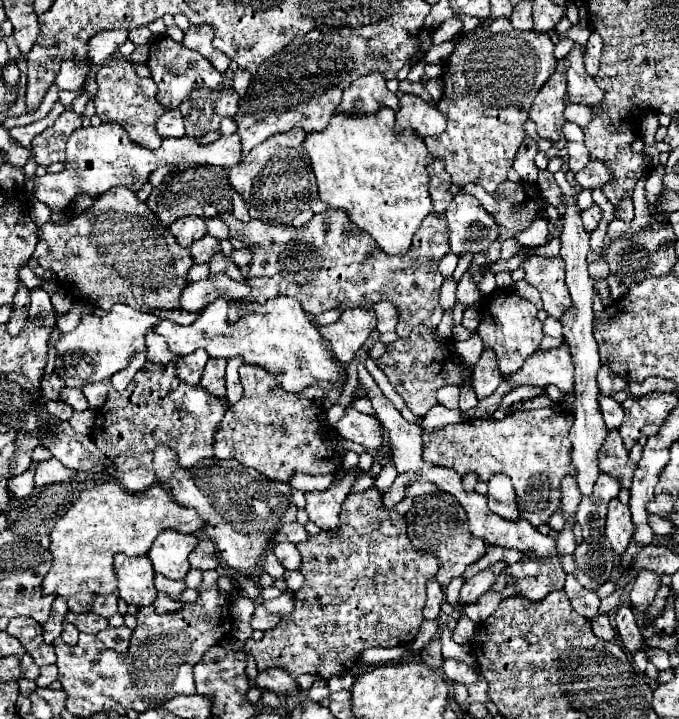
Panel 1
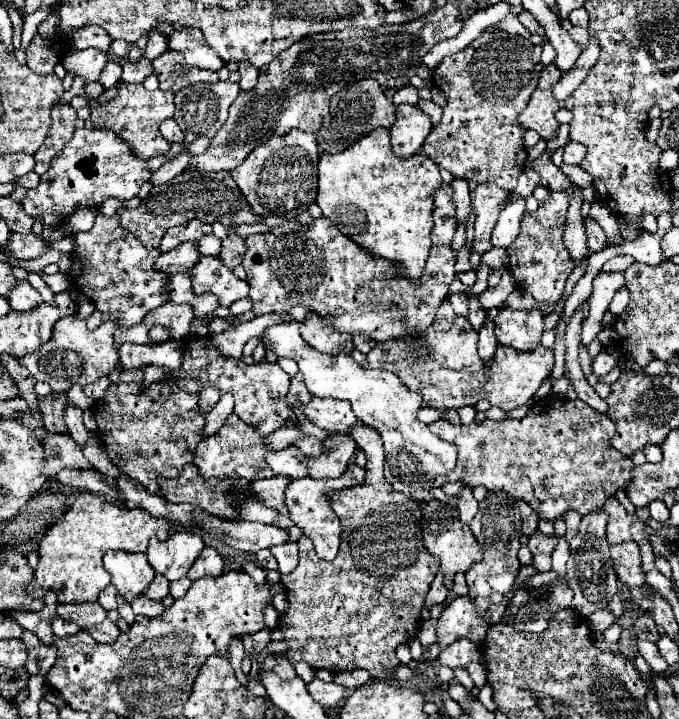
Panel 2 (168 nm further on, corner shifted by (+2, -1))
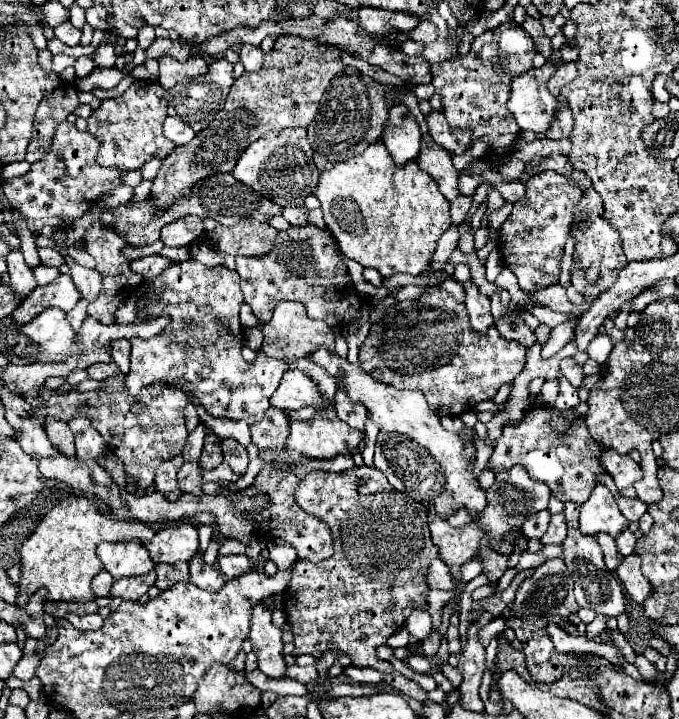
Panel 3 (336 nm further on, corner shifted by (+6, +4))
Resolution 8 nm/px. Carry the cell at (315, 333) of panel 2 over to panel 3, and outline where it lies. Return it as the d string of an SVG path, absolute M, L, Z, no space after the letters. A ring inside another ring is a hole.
M280 302L274 308L272 320L264 324L262 332L264 332L262 352L274 358L282 358L286 362L294 362L296 358L308 358L308 354L312 354L320 346L326 346L330 352L334 352L334 330L326 322L308 318L306 308L298 302Z

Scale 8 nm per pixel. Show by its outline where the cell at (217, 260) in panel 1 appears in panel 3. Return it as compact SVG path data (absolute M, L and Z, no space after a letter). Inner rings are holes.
M186 260L166 268L154 280L154 290L148 294L148 300L142 300L138 304L138 320L144 320L146 316L168 314L172 322L166 326L166 330L160 336L154 336L150 340L132 338L132 366L126 376L128 392L138 394L140 388L156 380L162 380L166 384L178 386L180 390L186 388L186 394L194 394L202 402L206 412L216 418L226 418L232 422L244 420L248 426L260 422L270 408L270 396L276 392L284 372L288 370L288 364L278 358L268 358L262 352L258 352L254 362L246 362L242 358L240 348L244 346L244 336L240 336L240 320L238 320L238 310L242 302L244 296L240 290L240 276L238 272L232 272L226 266L206 268L196 260Z

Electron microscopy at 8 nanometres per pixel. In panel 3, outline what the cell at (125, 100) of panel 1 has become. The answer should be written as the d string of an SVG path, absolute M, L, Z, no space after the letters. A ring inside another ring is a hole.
M134 80L122 96L102 100L100 108L94 110L88 118L88 130L102 142L96 162L100 166L134 170L140 168L150 158L168 156L176 144L164 138L162 134L166 108L168 108L166 90L158 82Z

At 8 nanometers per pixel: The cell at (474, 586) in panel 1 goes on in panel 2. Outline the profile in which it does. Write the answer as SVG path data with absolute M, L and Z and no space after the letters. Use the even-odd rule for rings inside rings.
M456 597L446 605L442 617L438 619L436 643L446 649L458 637L470 637L476 645L482 645L488 631L488 623L474 613L474 603L470 597Z

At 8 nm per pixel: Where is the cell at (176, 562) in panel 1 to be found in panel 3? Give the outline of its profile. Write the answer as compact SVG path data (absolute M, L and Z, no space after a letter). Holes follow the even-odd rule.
M178 522L158 530L156 536L144 546L156 564L190 562L190 558L198 552L198 530L192 524Z

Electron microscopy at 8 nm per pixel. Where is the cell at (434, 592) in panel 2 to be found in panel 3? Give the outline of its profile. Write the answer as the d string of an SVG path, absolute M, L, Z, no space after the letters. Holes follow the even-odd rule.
M436 558L432 564L430 564L430 570L428 570L428 586L434 590L454 590L454 580L450 578L450 572L448 572L448 566Z

